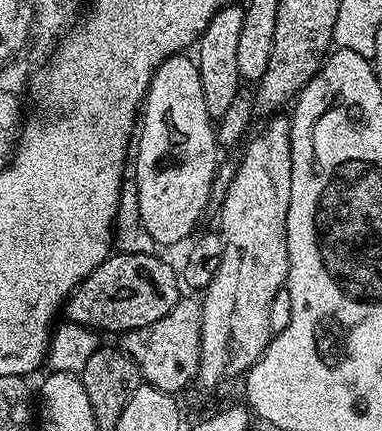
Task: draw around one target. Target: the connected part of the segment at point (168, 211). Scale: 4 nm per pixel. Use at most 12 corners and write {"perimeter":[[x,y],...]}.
{"perimeter":[[186,53],[152,76],[134,153],[157,246],[197,225],[219,162]]}

